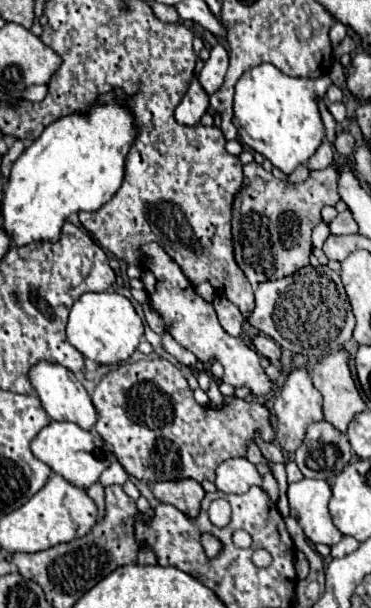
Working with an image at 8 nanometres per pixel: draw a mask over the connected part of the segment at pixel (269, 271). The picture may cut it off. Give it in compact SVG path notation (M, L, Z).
M258 162L244 166L244 184L240 188L240 196L236 194L234 208L232 208L232 240L236 250L236 262L244 270L248 282L252 286L262 284L266 280L278 280L284 276L294 274L302 266L310 262L312 252L312 230L322 222L320 210L324 206L336 206L340 200L336 190L336 168L328 166L324 170L316 170L310 178L302 184L288 184L272 176L272 172L264 170Z

